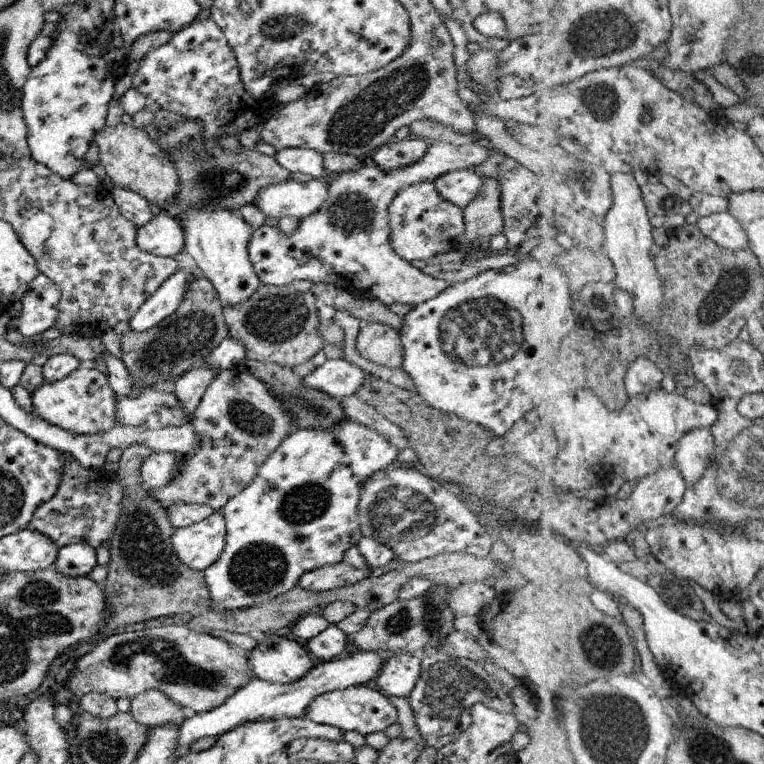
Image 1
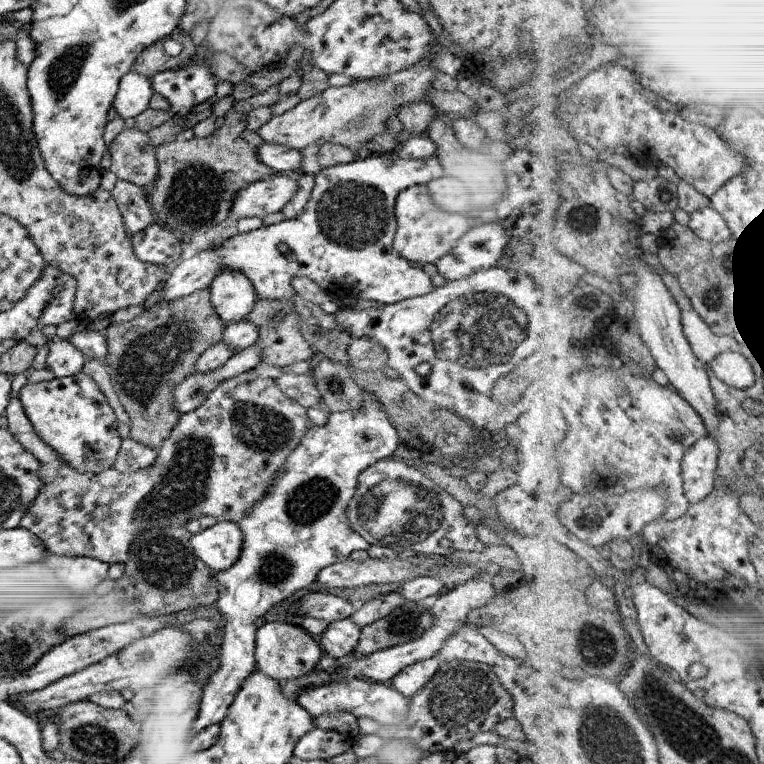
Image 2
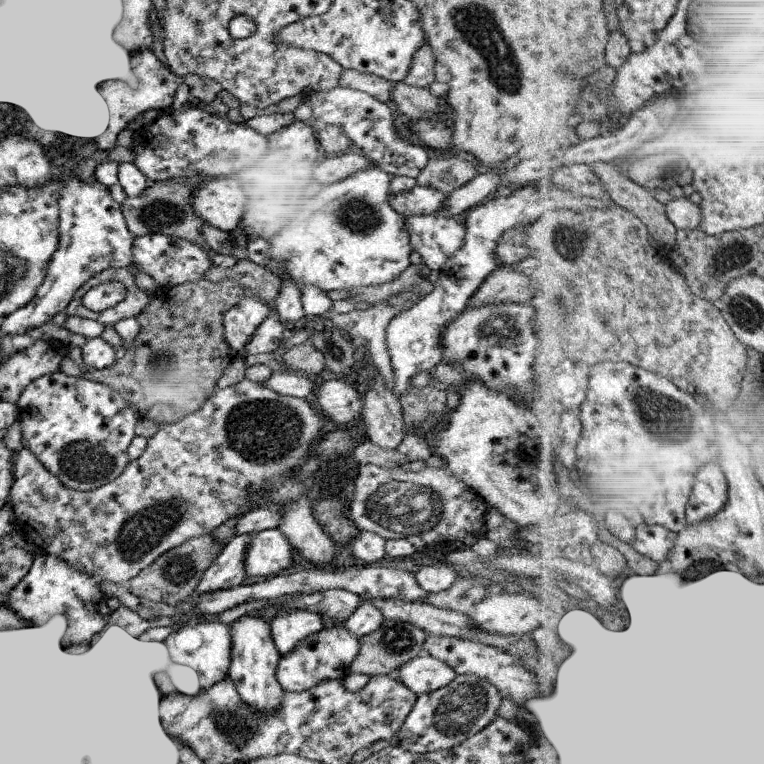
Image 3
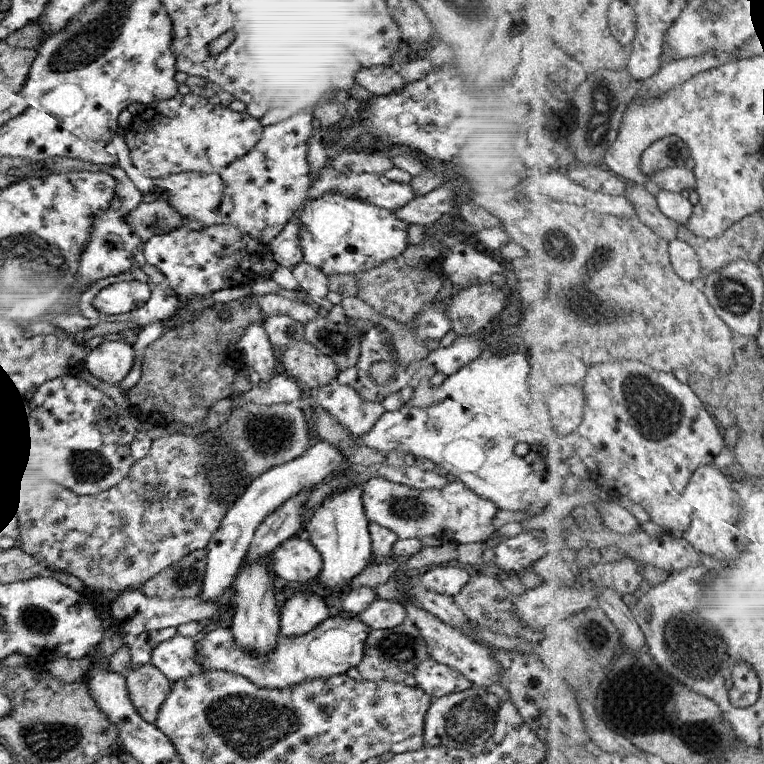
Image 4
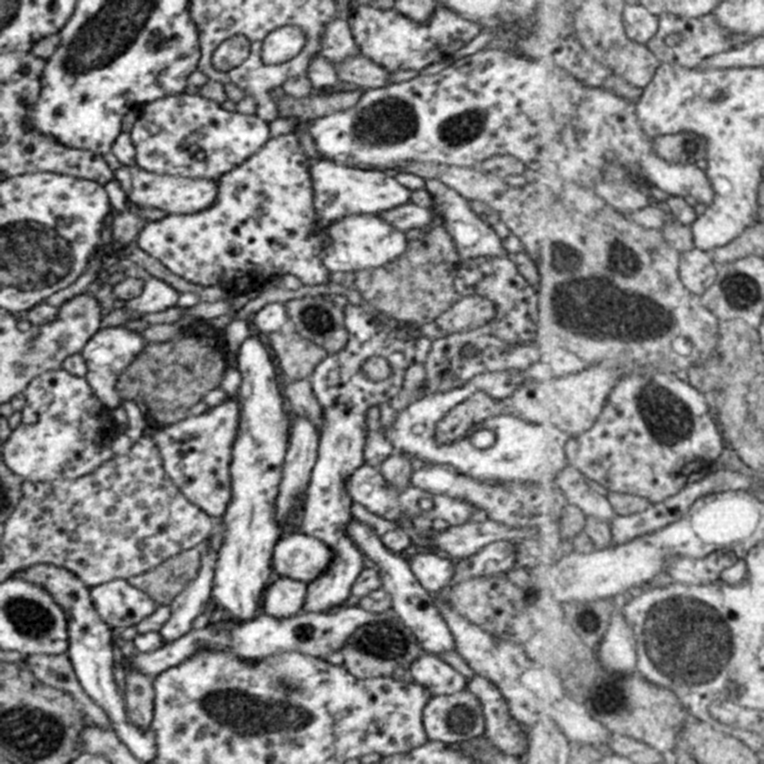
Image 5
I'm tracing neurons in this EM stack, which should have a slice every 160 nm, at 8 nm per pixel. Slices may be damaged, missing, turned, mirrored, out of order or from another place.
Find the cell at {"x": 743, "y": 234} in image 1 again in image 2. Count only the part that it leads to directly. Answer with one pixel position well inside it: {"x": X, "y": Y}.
{"x": 706, "y": 222}

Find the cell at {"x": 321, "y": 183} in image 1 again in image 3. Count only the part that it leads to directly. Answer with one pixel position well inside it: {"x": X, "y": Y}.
{"x": 220, "y": 202}

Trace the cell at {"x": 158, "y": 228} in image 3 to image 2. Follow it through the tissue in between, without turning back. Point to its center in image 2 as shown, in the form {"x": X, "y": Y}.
{"x": 197, "y": 177}

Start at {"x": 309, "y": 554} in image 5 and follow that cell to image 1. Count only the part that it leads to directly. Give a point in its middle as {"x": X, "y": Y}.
{"x": 199, "y": 546}

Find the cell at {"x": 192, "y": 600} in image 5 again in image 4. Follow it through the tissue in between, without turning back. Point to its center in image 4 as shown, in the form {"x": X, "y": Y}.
{"x": 227, "y": 550}

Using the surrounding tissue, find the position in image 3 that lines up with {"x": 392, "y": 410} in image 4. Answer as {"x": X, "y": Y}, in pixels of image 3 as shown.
{"x": 384, "y": 405}

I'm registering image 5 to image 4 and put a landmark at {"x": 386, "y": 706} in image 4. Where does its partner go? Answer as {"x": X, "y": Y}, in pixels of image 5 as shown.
{"x": 378, "y": 701}

